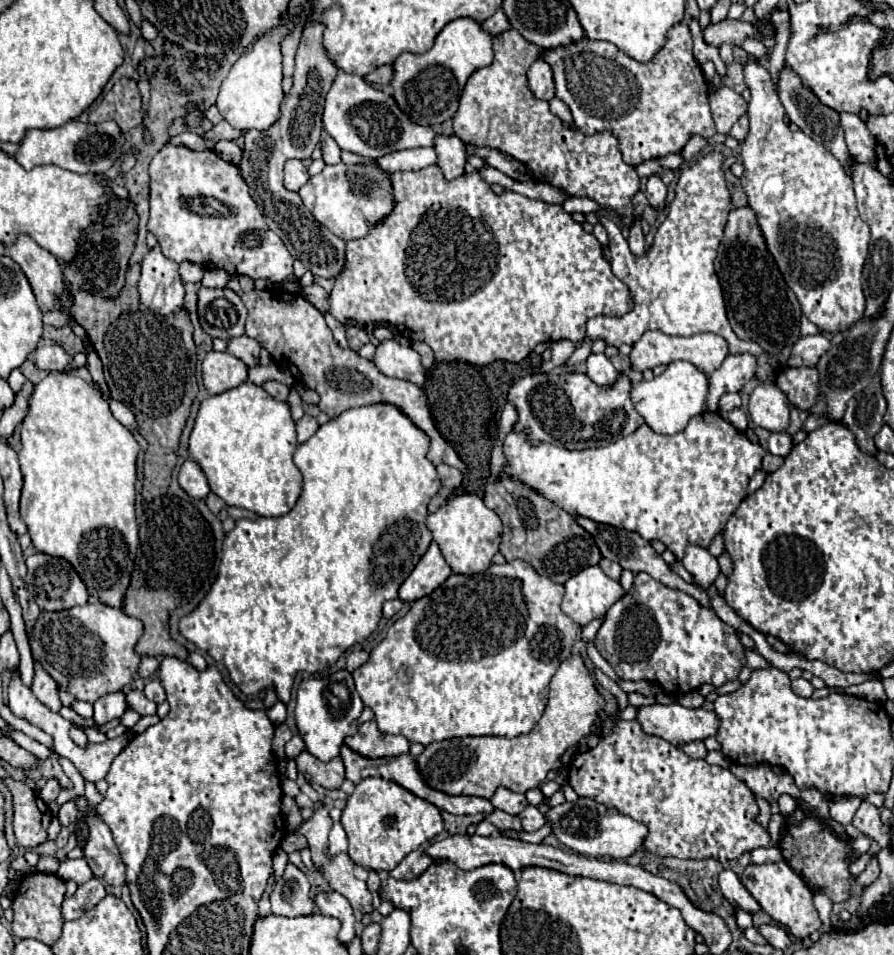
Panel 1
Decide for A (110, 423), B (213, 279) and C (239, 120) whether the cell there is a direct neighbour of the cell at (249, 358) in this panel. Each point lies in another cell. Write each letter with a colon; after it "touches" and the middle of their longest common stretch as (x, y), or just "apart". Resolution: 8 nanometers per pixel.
A: apart
B: apart
C: apart

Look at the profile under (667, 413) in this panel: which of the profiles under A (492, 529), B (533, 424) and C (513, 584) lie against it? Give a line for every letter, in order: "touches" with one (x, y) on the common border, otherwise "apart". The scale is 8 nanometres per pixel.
A: apart
B: touches (634, 404)
C: apart

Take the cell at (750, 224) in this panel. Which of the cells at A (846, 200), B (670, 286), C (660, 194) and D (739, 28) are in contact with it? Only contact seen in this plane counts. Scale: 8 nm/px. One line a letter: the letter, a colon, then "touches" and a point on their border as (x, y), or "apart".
A: touches (774, 258)
B: touches (723, 292)
C: apart
D: apart

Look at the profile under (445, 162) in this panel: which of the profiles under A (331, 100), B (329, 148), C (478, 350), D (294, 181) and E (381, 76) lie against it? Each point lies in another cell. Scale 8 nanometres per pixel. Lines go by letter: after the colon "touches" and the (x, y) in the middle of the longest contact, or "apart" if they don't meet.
A: touches (433, 139)
B: apart
C: touches (443, 173)
D: apart
E: apart

